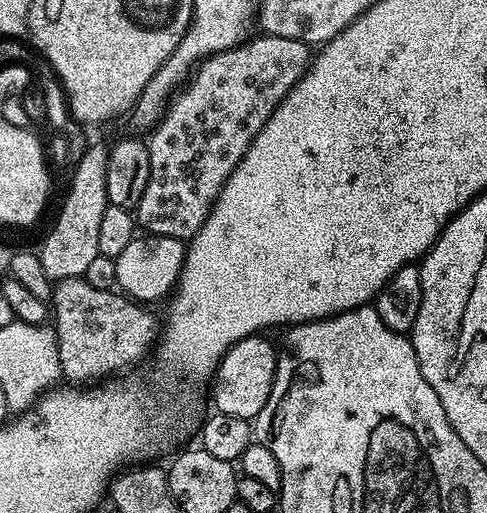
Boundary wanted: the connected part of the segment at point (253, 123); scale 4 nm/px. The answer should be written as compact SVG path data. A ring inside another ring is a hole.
M268 35L255 37L206 57L169 98L165 114L148 134L151 175L147 179L147 187L143 187L143 199L139 199L135 210L136 224L140 228L142 225L141 229L146 234L174 236L185 243L201 230L231 171L235 171L275 107L281 104L293 84L309 68L311 49L304 41Z

